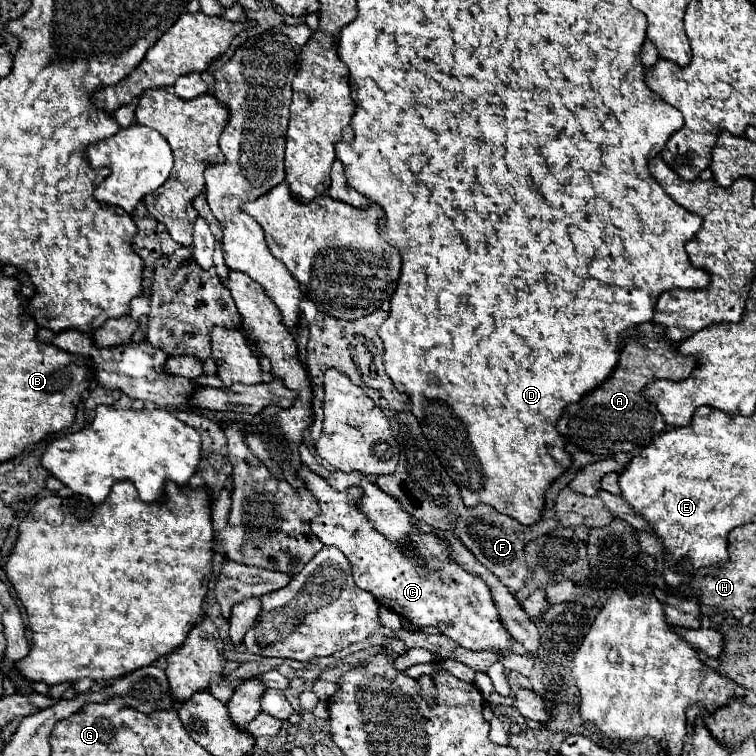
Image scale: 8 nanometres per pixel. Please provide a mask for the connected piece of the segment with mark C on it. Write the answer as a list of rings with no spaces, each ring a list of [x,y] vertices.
[[[306,465],[298,471],[298,475],[306,479],[306,487],[314,493],[322,509],[322,513],[312,521],[314,535],[322,539],[324,545],[336,545],[350,559],[352,575],[360,589],[370,591],[380,605],[396,611],[416,627],[436,627],[440,633],[448,635],[466,649],[500,651],[510,647],[510,635],[498,617],[488,585],[458,567],[450,559],[450,549],[446,543],[424,531],[412,537],[418,545],[418,555],[430,567],[428,571],[422,571],[408,563],[408,559],[402,555],[402,549],[378,533],[374,525],[358,511],[354,505],[362,495],[358,487],[350,487],[348,491],[338,493],[324,479],[320,479],[320,475],[314,475]]]

